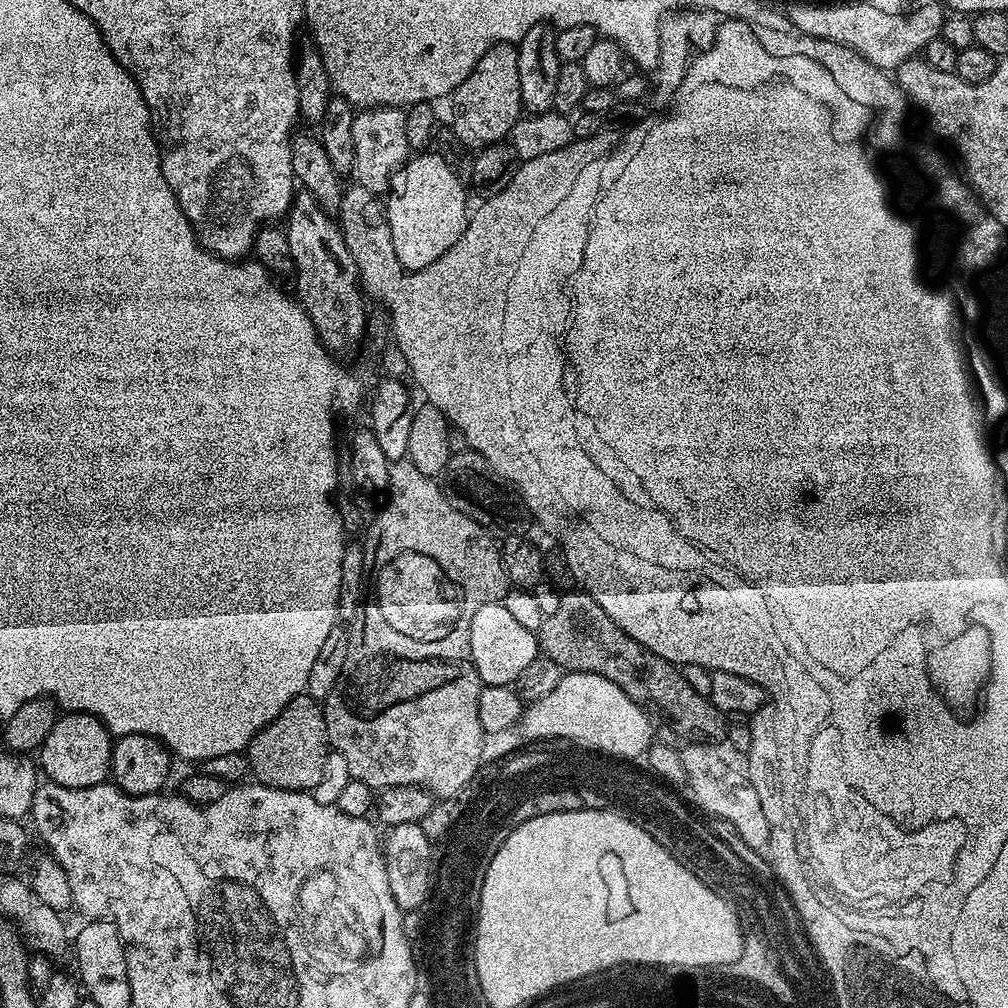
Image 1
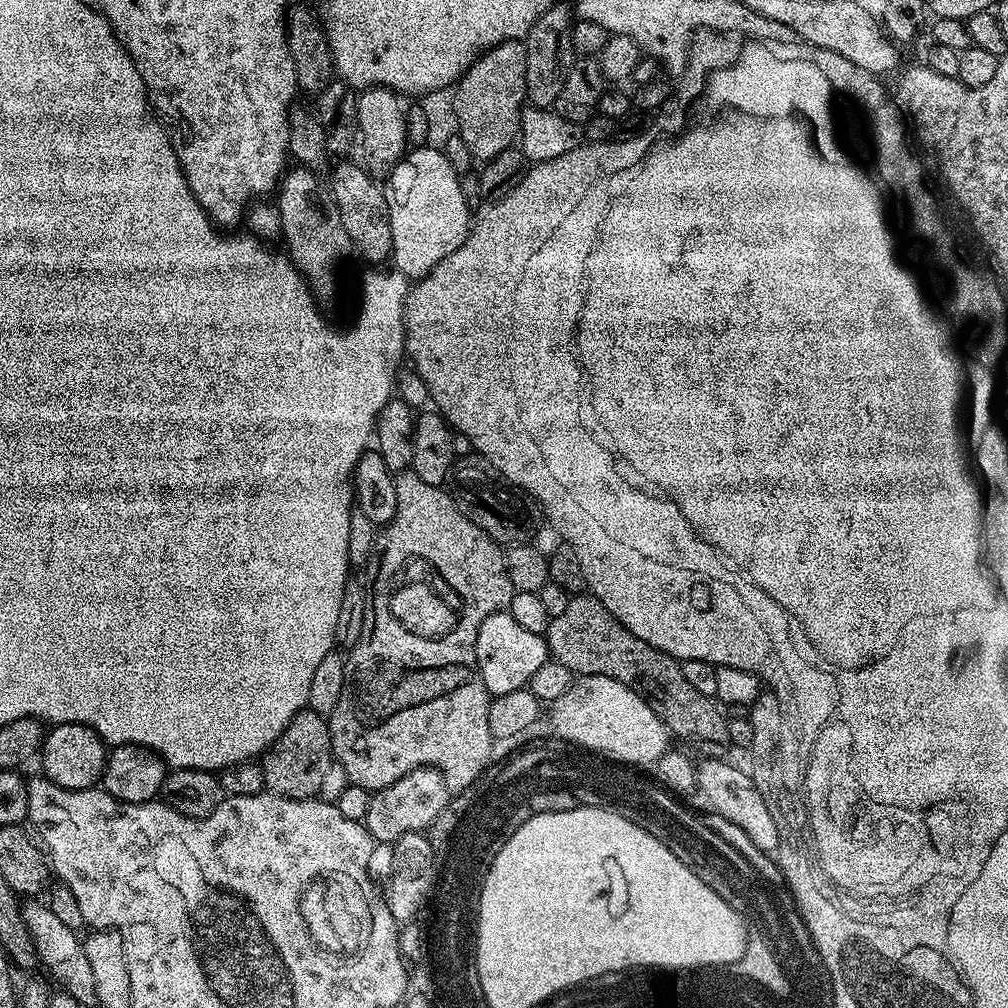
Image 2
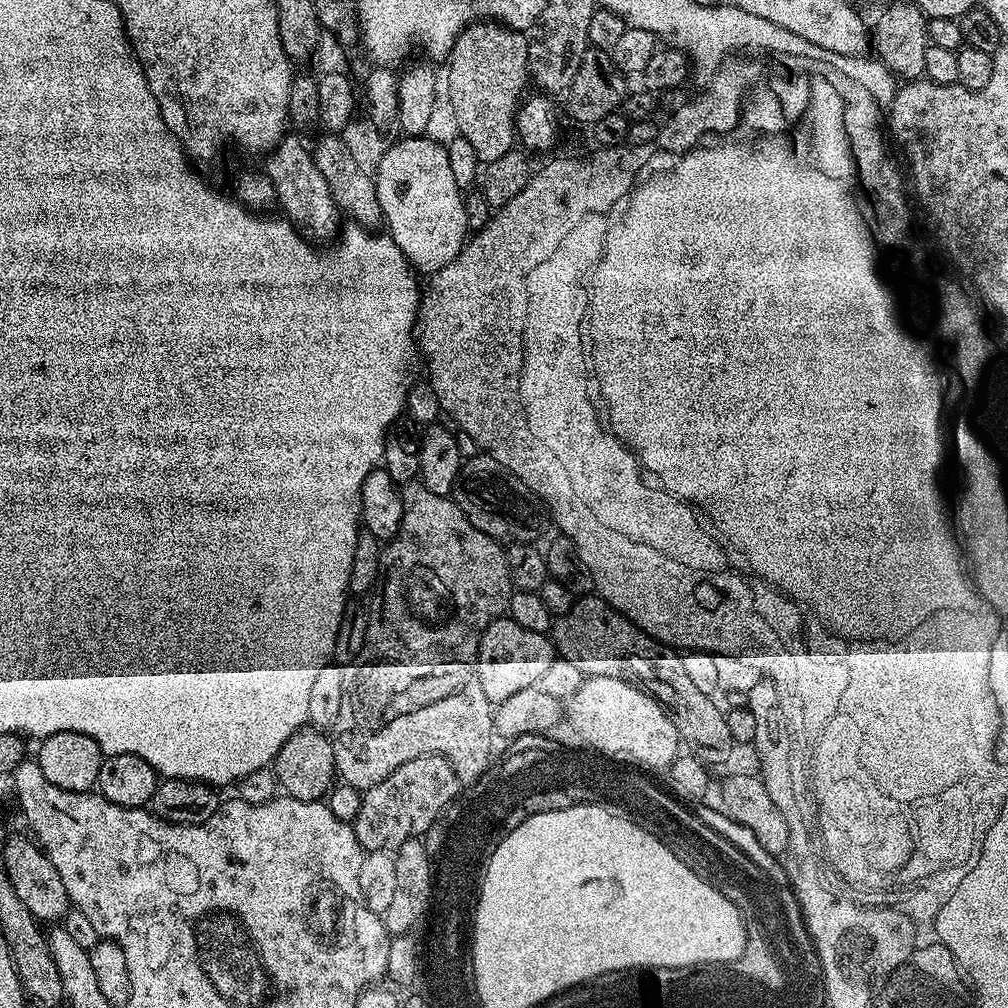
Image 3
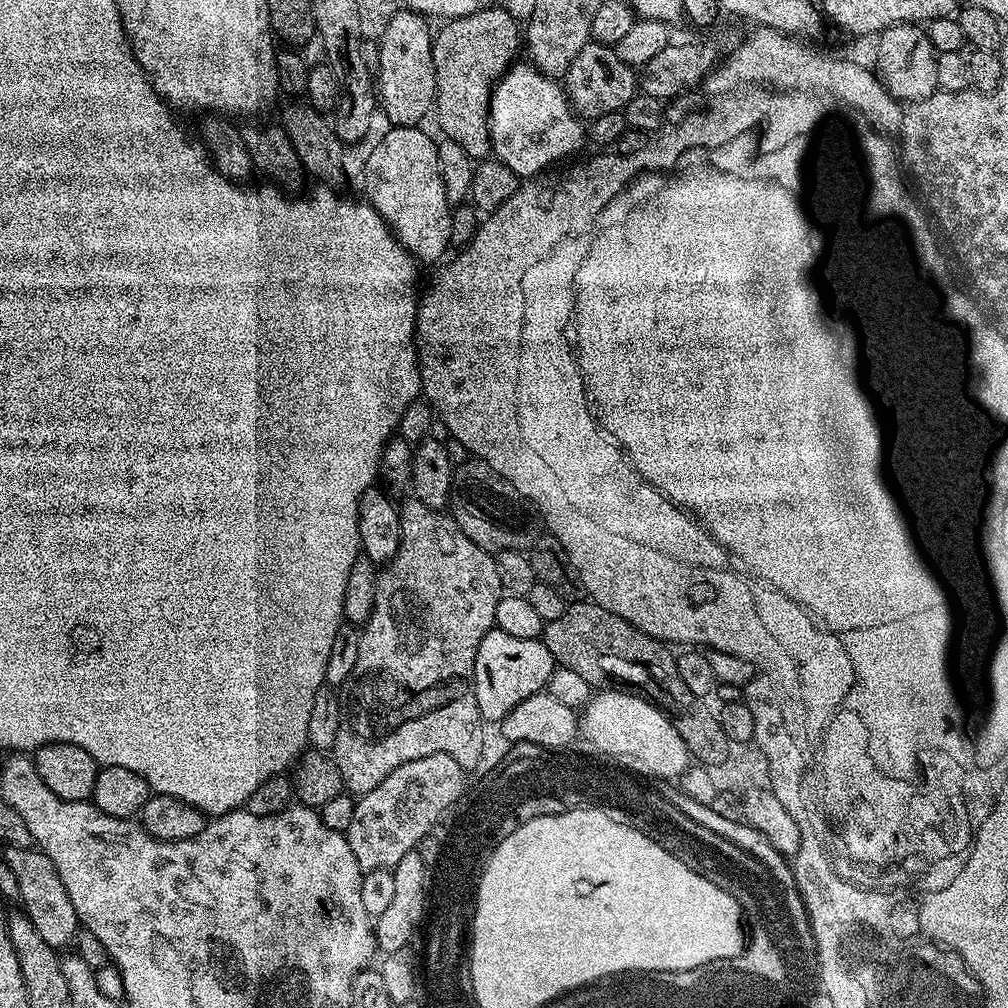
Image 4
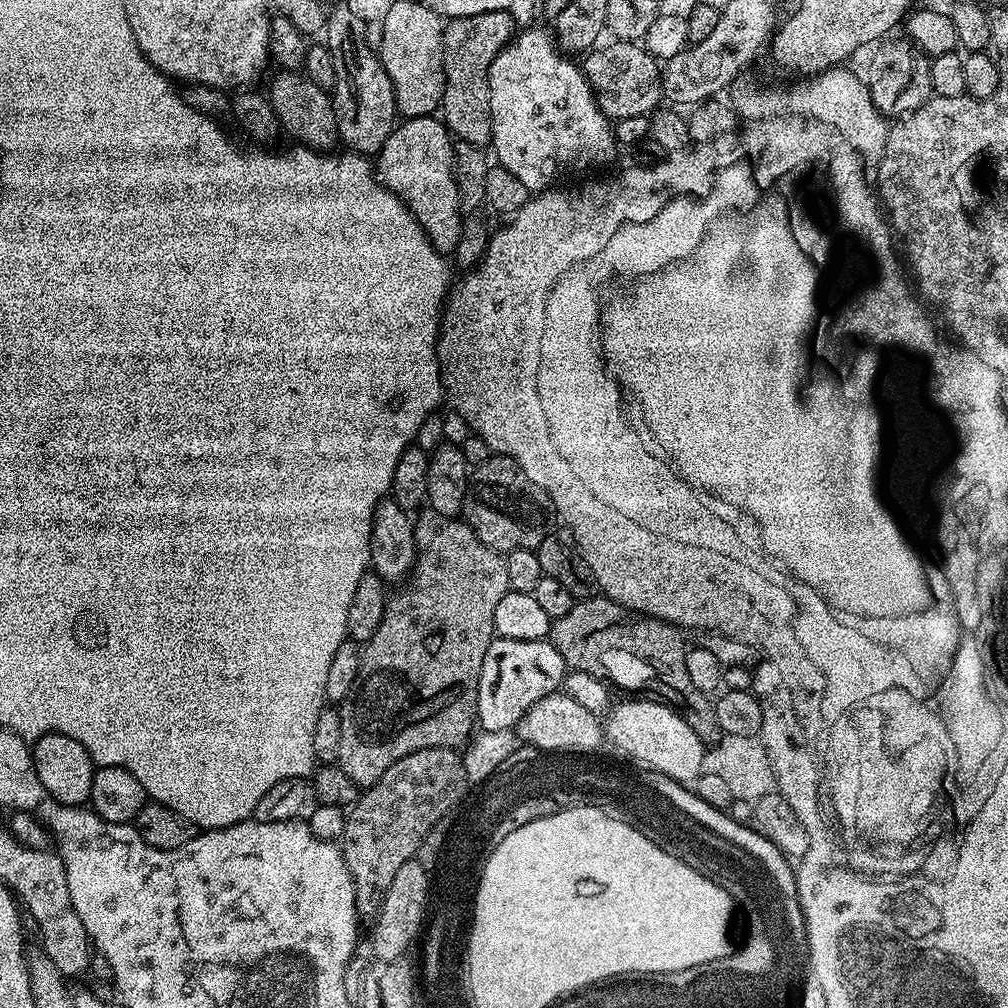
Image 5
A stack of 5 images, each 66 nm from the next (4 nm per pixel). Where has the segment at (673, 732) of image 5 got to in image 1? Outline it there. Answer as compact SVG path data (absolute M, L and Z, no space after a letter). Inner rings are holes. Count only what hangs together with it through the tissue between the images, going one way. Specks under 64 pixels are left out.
M565 672L564 677L558 682L558 686L554 686L554 690L550 690L550 694L546 694L541 700L533 700L525 707L524 715L520 717L518 725L519 735L530 735L532 738L544 738L545 736L572 736L573 739L585 740L585 743L596 745L608 749L609 752L624 753L624 762L632 762L637 758L635 756L643 757L648 751L648 747L653 744L654 736L652 736L652 724L648 721L649 713L645 711L641 705L636 704L629 696L622 691L614 682L610 682L610 678L602 678L598 674L586 674L585 672Z

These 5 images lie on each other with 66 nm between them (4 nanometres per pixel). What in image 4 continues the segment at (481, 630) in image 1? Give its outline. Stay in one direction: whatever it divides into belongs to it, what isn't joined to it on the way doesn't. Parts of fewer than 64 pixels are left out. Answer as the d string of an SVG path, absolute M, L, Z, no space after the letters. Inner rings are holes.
M493 626L478 646L474 669L481 717L485 721L499 722L506 714L510 714L510 710L514 710L514 706L518 706L518 702L530 698L535 692L545 691L553 667L552 654L543 639L516 638L514 634Z

